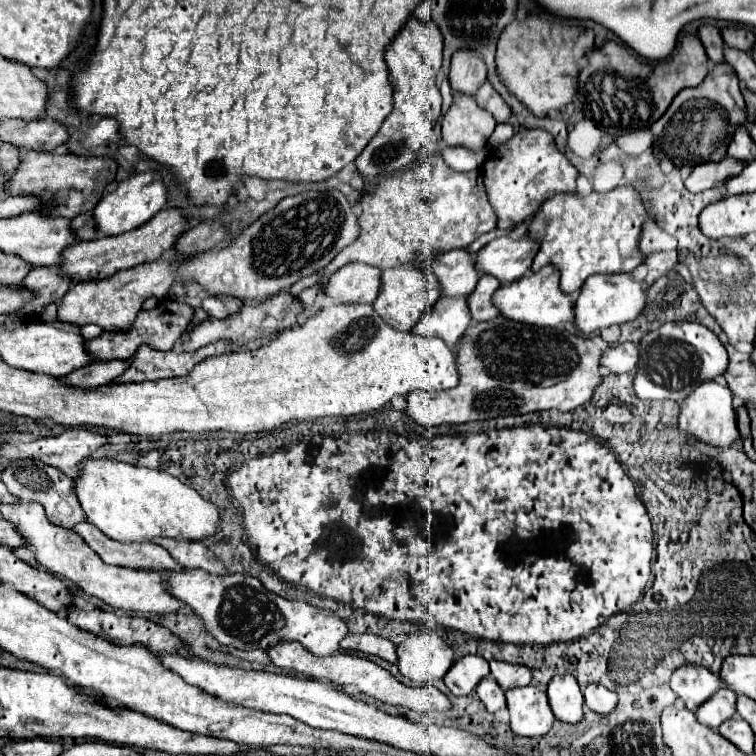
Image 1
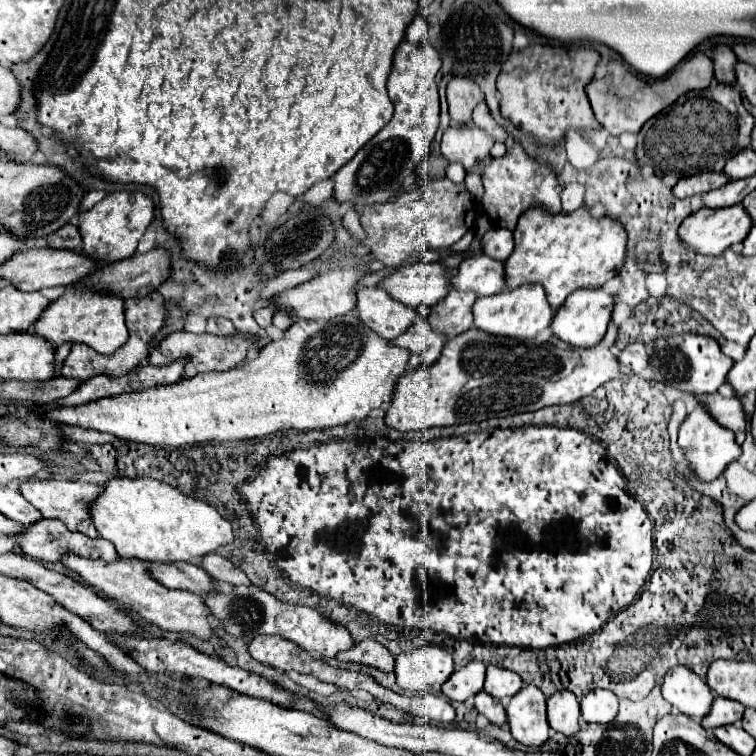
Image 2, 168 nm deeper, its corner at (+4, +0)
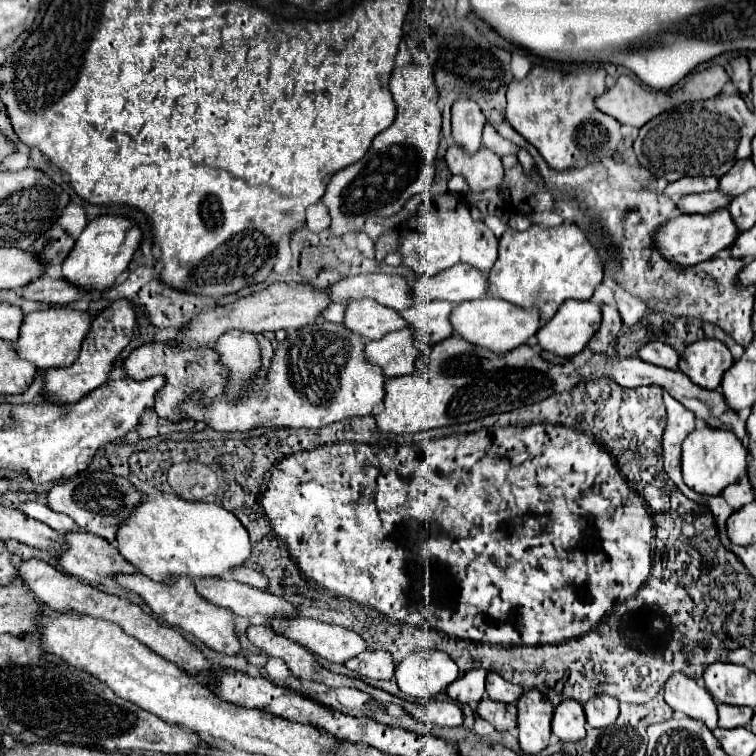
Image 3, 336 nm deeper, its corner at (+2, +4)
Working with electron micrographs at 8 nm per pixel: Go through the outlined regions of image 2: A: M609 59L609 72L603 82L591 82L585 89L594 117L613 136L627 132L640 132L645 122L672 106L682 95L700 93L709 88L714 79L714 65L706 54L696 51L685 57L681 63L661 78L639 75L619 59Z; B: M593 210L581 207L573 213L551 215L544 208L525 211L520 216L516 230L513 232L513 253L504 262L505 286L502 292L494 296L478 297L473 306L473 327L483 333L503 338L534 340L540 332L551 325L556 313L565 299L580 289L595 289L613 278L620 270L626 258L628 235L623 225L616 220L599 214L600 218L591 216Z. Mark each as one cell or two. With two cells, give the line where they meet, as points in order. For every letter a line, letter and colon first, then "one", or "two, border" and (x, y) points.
A: one
B: two, border (506, 289), (525, 283), (536, 282), (544, 290), (546, 300), (555, 311)

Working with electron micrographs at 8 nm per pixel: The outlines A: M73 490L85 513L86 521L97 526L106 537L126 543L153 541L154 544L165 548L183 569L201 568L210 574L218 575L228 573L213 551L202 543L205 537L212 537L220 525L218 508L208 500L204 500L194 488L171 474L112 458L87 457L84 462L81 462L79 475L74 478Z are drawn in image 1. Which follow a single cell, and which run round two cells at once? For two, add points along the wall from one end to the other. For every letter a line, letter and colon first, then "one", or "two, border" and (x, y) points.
A: two, border (152, 540), (155, 536), (167, 536), (177, 540), (201, 541)

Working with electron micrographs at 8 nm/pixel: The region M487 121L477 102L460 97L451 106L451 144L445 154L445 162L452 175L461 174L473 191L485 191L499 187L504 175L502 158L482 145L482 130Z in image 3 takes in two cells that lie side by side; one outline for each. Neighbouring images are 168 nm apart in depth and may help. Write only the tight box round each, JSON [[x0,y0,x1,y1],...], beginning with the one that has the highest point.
[[451,97,487,153],[444,142,503,191]]

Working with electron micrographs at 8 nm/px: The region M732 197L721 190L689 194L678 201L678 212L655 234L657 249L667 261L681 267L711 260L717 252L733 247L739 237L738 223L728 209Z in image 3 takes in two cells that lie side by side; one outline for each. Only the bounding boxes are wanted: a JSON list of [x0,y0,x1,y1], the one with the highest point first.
[[678,190,732,214],[655,208,739,267]]

